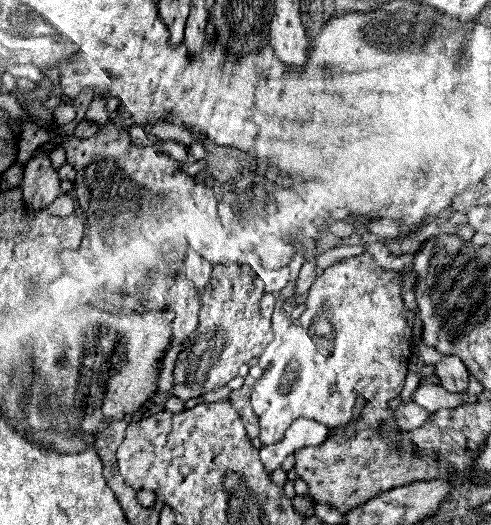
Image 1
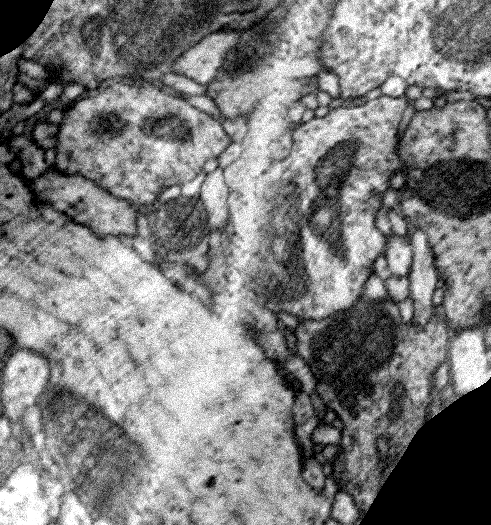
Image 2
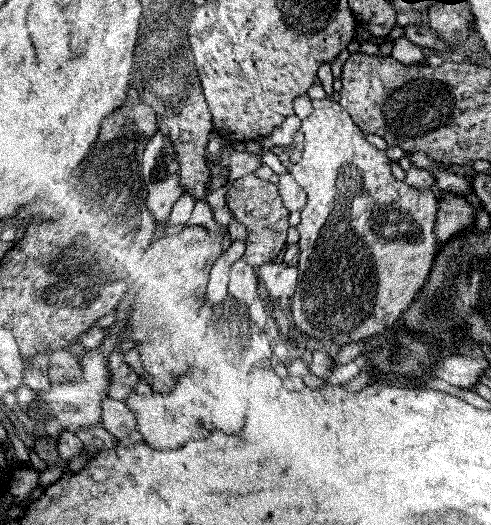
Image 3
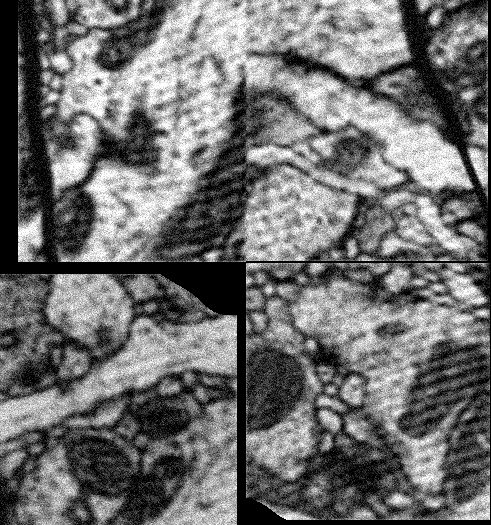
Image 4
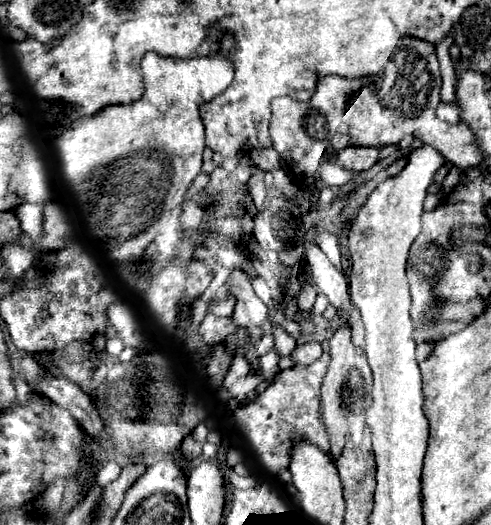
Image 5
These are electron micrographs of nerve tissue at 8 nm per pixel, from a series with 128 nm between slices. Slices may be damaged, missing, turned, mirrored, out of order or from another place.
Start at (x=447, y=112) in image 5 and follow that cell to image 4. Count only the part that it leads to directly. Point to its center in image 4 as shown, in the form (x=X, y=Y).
(x=107, y=416)

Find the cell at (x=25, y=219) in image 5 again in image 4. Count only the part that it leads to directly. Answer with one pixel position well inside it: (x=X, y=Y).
(x=396, y=498)

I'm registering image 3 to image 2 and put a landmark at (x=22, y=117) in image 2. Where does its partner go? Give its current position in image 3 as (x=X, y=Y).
(x=85, y=390)

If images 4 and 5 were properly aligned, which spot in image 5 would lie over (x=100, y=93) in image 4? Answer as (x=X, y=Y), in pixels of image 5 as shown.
(x=225, y=121)

